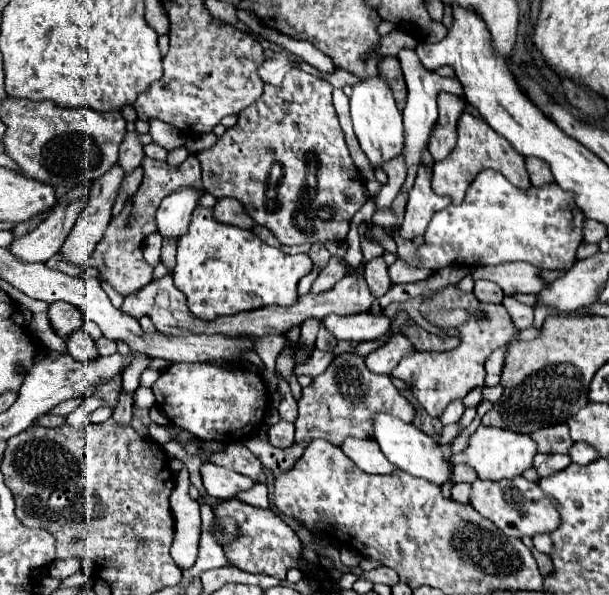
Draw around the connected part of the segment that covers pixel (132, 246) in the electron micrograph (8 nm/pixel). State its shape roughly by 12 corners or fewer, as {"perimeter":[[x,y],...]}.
{"perimeter":[[195,155],[177,167],[145,157],[143,181],[111,219],[93,265],[123,297],[151,281],[141,245],[161,199],[197,185]]}

